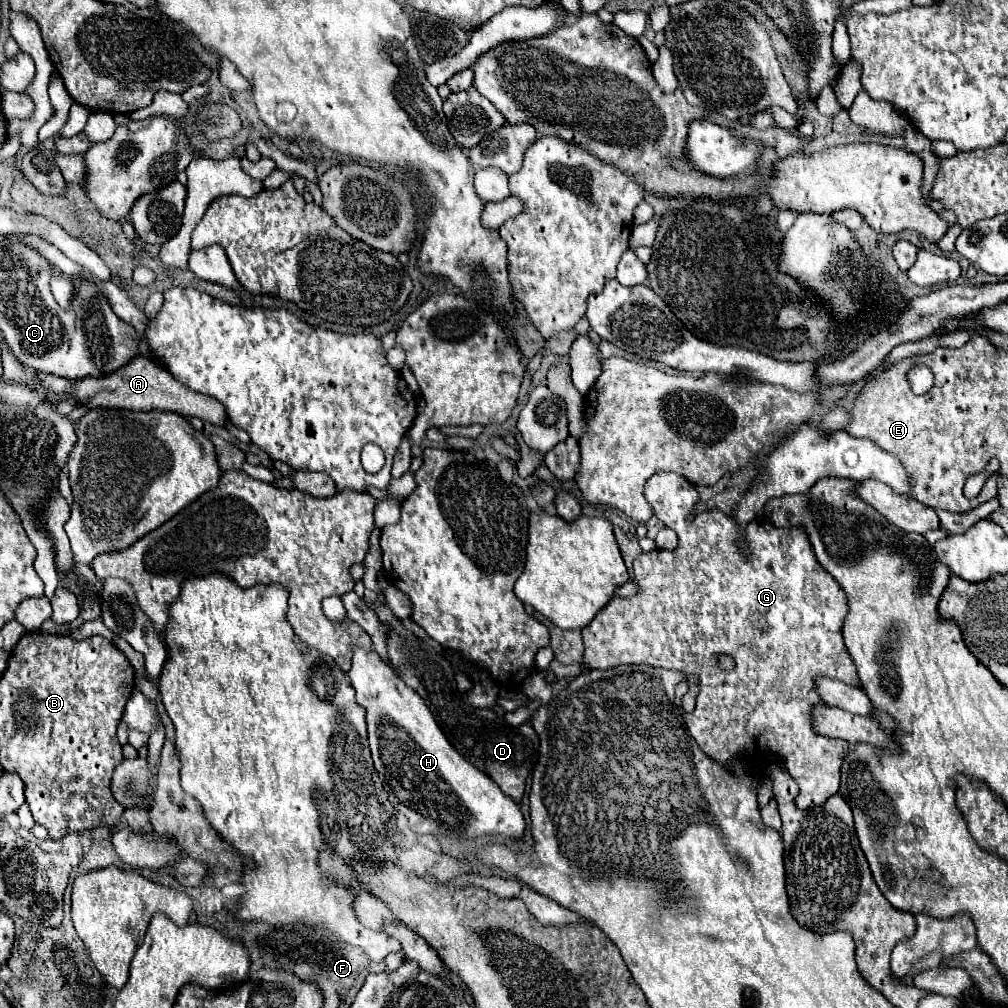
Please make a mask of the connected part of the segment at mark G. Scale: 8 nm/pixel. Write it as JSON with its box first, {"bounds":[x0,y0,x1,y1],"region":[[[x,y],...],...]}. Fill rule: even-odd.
{"bounds":[582,472,858,810],"region":[[[658,472],[658,474],[654,474],[648,482],[646,482],[646,486],[644,486],[644,496],[646,496],[646,500],[648,500],[649,504],[652,506],[652,512],[654,512],[654,516],[666,526],[666,528],[670,528],[670,530],[674,530],[676,532],[676,536],[678,536],[678,542],[680,542],[680,546],[678,546],[678,552],[662,552],[662,550],[652,550],[652,552],[644,552],[644,554],[640,554],[636,560],[634,560],[634,576],[636,576],[636,582],[640,584],[640,594],[638,596],[634,596],[634,598],[612,598],[612,602],[608,602],[608,606],[604,606],[604,610],[600,610],[600,614],[596,614],[596,618],[582,630],[582,638],[586,640],[586,650],[584,650],[584,664],[588,666],[588,668],[596,668],[596,670],[610,670],[610,668],[616,668],[616,666],[622,666],[622,664],[648,664],[648,666],[654,666],[654,668],[666,668],[666,670],[678,670],[678,672],[682,672],[684,676],[686,676],[682,682],[676,688],[676,705],[681,705],[682,696],[688,692],[690,688],[690,684],[688,682],[687,676],[696,676],[698,678],[698,696],[696,696],[696,708],[694,708],[694,712],[686,712],[683,707],[678,707],[682,716],[684,716],[684,720],[686,720],[686,726],[688,726],[688,730],[690,730],[690,734],[692,734],[692,738],[698,742],[698,746],[702,748],[702,752],[706,754],[706,756],[710,756],[714,762],[718,762],[718,764],[722,764],[726,770],[732,770],[732,764],[730,762],[746,762],[748,766],[750,766],[750,770],[754,772],[754,768],[758,768],[758,774],[762,774],[762,770],[766,768],[766,762],[770,762],[770,760],[776,760],[776,762],[782,762],[782,766],[790,772],[790,776],[798,782],[798,788],[800,788],[800,792],[798,792],[798,796],[796,796],[796,808],[800,808],[800,810],[808,810],[808,808],[812,808],[812,806],[820,806],[824,800],[828,800],[830,796],[834,796],[836,792],[838,792],[838,786],[840,786],[840,764],[842,764],[842,758],[844,758],[844,750],[848,750],[848,744],[844,742],[844,740],[834,740],[834,738],[826,738],[826,736],[818,736],[818,734],[814,734],[812,732],[812,724],[810,724],[810,710],[812,710],[812,706],[814,704],[820,704],[820,698],[818,698],[818,694],[812,690],[812,678],[816,678],[816,676],[820,676],[820,674],[826,674],[826,676],[830,676],[830,678],[836,678],[836,680],[842,680],[842,682],[848,682],[848,684],[854,684],[854,686],[858,686],[858,678],[856,678],[856,668],[852,666],[852,660],[848,658],[848,652],[844,650],[844,642],[842,642],[842,634],[840,634],[840,630],[842,630],[842,622],[844,622],[844,616],[846,616],[846,598],[844,598],[844,592],[840,590],[840,586],[834,582],[834,578],[826,572],[826,570],[822,570],[822,566],[818,564],[818,562],[814,562],[814,554],[812,554],[812,548],[808,546],[808,538],[804,538],[804,532],[802,530],[776,530],[772,524],[766,524],[766,518],[764,518],[764,524],[762,524],[762,518],[756,518],[756,520],[752,520],[752,522],[748,522],[746,526],[744,526],[744,530],[740,528],[740,524],[738,522],[732,522],[732,516],[726,516],[726,514],[720,514],[720,512],[702,512],[702,514],[698,514],[696,518],[694,518],[694,522],[686,522],[686,516],[688,516],[688,512],[692,510],[692,506],[696,504],[696,500],[698,500],[698,494],[696,494],[696,488],[692,488],[684,478],[680,478],[678,474],[672,474],[672,472]],[[738,542],[746,542],[748,544],[748,550],[740,550],[738,548]],[[722,654],[728,654],[728,656],[732,656],[732,660],[734,660],[734,668],[732,670],[724,670],[724,668],[720,668],[718,666],[718,660],[720,660],[720,656]]]}

